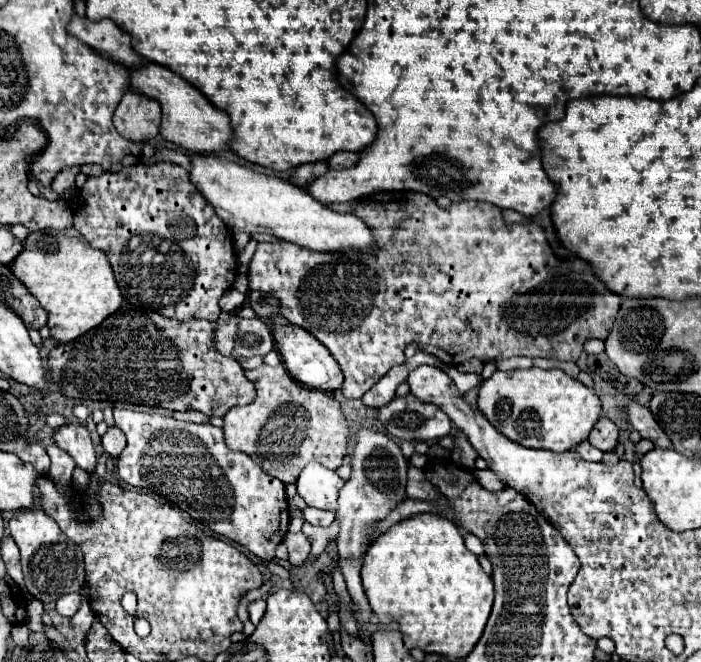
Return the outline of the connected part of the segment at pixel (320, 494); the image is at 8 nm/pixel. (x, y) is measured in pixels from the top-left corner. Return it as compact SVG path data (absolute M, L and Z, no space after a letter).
M310 462L302 468L296 486L298 494L306 500L308 506L320 510L336 510L338 492L344 486L344 480L338 478L334 470L328 470L318 462Z

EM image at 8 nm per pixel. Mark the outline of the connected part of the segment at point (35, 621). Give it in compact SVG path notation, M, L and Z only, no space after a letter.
M32 600L28 604L28 618L26 618L26 624L30 630L34 632L44 632L44 624L42 624L42 604L38 600Z

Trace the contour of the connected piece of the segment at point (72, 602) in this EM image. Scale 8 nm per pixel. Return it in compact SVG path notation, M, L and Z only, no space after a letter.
M78 592L66 594L56 602L56 612L62 614L62 616L74 616L74 612L78 610L78 604L80 604L80 594Z

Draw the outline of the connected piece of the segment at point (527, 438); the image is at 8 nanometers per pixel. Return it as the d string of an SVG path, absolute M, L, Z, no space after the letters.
M534 366L528 370L512 370L512 372L496 370L488 380L480 384L478 410L490 420L490 424L496 430L500 430L504 436L508 436L510 440L522 446L542 448L542 450L552 450L552 452L568 452L588 438L590 430L600 418L600 400L592 388L586 388L580 380L570 378L566 372L542 370Z

